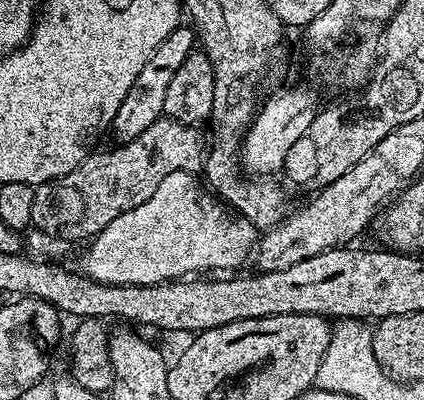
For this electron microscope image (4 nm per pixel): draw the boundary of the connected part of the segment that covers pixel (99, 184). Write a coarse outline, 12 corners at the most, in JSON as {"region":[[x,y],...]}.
{"region":[[158,118],[35,187],[34,229],[101,233],[169,172],[198,175],[205,138]]}

